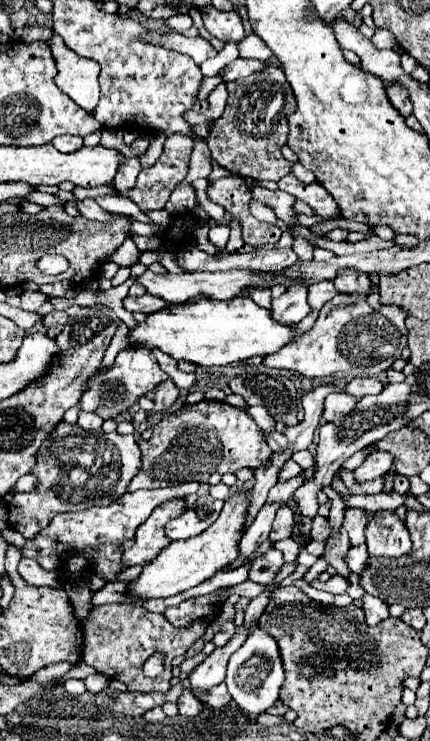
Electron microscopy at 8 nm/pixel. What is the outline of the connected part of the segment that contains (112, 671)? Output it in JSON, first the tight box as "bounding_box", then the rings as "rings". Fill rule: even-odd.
{"bounding_box":[81,603,215,693],"rings":[[[113,603],[113,605],[97,605],[91,607],[85,621],[81,621],[83,627],[83,661],[91,667],[95,667],[99,673],[123,681],[129,691],[139,693],[167,693],[171,689],[169,685],[169,665],[175,657],[181,657],[187,653],[187,649],[207,631],[207,627],[215,619],[199,619],[199,623],[187,625],[187,627],[173,627],[165,615],[155,615],[143,609],[139,603]],[[161,651],[167,655],[165,661],[165,673],[157,679],[149,679],[143,675],[143,663],[145,659]]]}

